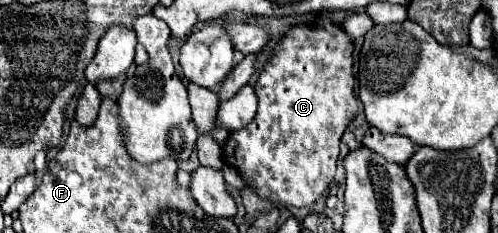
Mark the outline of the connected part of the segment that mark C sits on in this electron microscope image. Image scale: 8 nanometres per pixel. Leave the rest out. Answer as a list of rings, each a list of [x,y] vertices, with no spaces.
[[[320,20],[314,26],[294,26],[276,46],[270,62],[260,72],[254,86],[258,96],[256,118],[248,126],[228,136],[222,146],[222,158],[224,164],[234,168],[246,180],[246,186],[262,200],[288,208],[308,208],[330,188],[340,154],[338,146],[342,132],[356,116],[360,106],[358,98],[354,96],[352,50],[354,40],[330,20]]]

